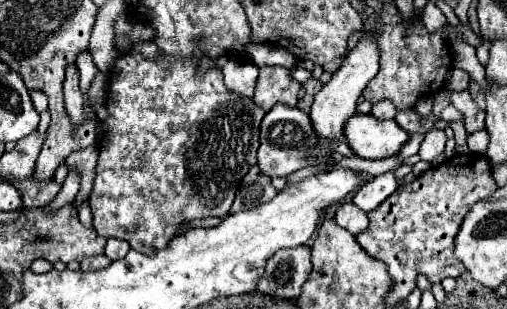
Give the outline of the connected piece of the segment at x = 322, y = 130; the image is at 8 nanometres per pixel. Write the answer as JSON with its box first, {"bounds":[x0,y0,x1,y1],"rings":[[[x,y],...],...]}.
{"bounds":[310,32,380,142],"rings":[[[364,32],[358,46],[346,56],[344,64],[336,70],[336,74],[322,86],[322,90],[314,98],[314,104],[310,110],[310,120],[312,120],[318,140],[328,140],[328,142],[342,142],[344,140],[344,124],[348,122],[350,116],[354,116],[358,98],[360,98],[362,90],[366,88],[368,80],[376,76],[378,58],[380,58],[380,52],[378,52],[374,34]]]}

